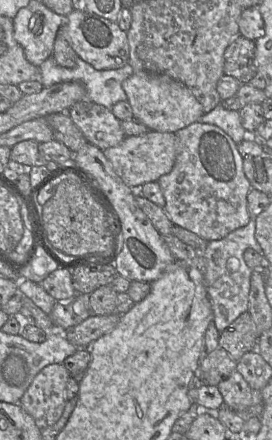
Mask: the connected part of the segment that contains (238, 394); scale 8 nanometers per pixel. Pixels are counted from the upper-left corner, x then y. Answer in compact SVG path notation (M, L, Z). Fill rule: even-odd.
M238 371L221 381L217 388L223 397L224 406L241 415L245 421L256 416L248 413L252 404L252 388Z

